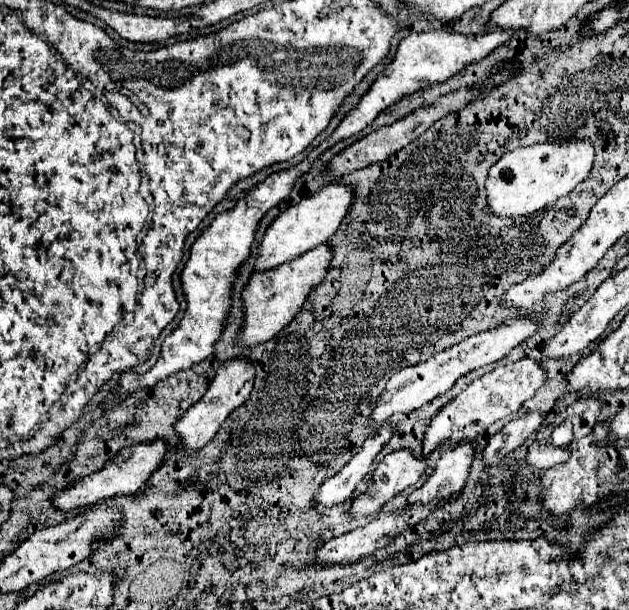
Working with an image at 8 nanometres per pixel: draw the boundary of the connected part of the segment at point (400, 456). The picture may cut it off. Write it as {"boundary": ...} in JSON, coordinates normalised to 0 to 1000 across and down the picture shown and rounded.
{"boundary":[[[636,736],[630,743],[614,746],[595,772],[595,792],[588,795],[588,805],[563,815],[556,844],[572,848],[601,841],[604,831],[626,811],[661,795],[661,789],[674,779],[677,766],[677,752],[658,749],[652,736]]]}

